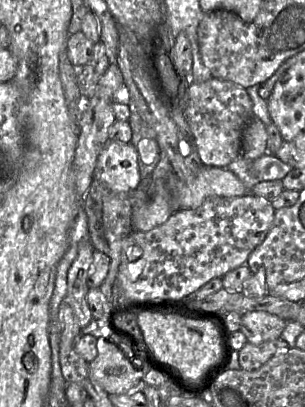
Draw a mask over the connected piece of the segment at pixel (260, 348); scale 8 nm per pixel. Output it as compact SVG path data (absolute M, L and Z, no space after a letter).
M280 338L257 345L247 342L238 352L240 367L245 371L256 371L271 358L289 349L288 343Z

